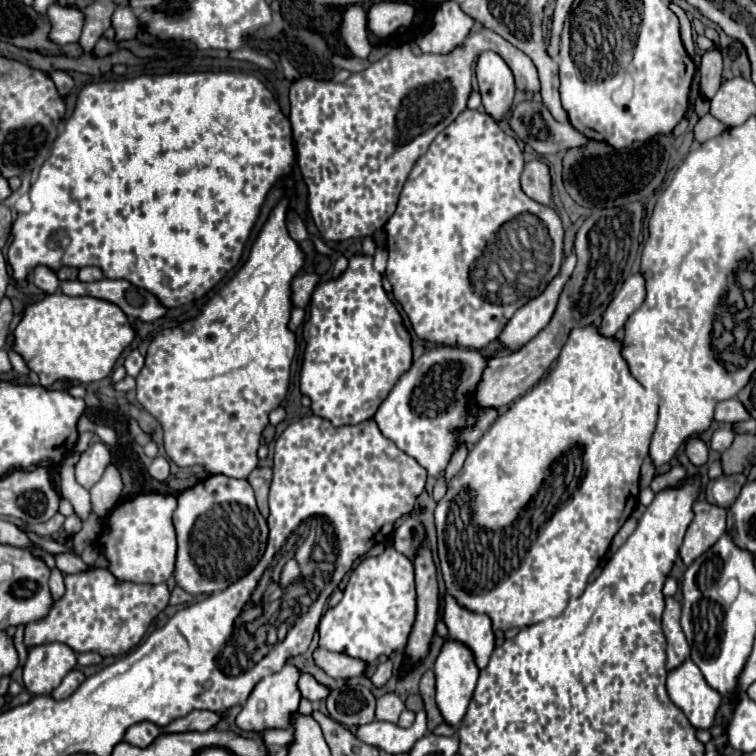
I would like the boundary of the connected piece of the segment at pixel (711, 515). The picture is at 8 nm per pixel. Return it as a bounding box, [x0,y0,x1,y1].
[680,502,726,566]

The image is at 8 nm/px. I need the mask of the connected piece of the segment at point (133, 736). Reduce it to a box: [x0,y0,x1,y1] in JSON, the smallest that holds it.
[124,722,160,746]

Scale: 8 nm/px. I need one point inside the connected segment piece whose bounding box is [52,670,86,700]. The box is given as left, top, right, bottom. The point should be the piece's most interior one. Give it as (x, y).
(72, 680)

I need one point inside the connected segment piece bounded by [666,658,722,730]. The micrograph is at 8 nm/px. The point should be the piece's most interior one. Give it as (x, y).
(686, 686)

